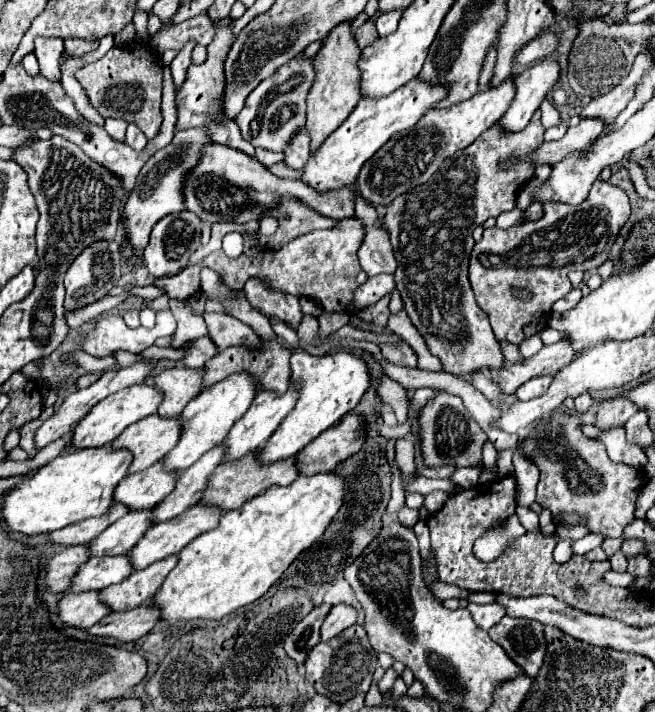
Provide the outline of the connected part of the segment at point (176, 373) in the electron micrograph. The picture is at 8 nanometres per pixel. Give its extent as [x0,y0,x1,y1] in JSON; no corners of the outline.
[154,366,204,416]

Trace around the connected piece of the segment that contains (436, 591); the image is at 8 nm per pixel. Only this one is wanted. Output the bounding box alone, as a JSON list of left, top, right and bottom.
[430,580,472,600]

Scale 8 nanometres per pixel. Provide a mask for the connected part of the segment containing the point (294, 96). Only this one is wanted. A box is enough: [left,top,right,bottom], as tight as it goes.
[236,56,314,152]

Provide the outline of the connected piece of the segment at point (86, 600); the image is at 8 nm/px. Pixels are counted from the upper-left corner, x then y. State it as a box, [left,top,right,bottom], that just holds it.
[58,590,110,628]

